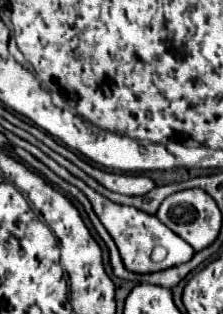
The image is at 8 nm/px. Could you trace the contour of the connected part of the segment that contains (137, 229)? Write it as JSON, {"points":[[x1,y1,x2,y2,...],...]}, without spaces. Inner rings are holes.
{"points":[[29,143,19,145,19,147,27,149,33,157,37,157,37,159,39,159,41,163,45,163,49,169,53,169,53,173,57,173,61,179,69,181,71,185,77,185,77,189,81,189,81,191,87,195,87,199,91,201,91,205,93,205,93,209,95,209,99,221,105,225,105,229,107,229,109,235,113,237,113,241,115,241,115,245,117,245,117,249,119,249,119,253,121,253,123,265,125,265,129,271,133,271,133,273,155,273,155,271,165,271,165,269,171,269,173,265,181,265,181,263,187,263,187,261,193,259,195,249,193,249,187,241,183,241,181,237,177,237,169,227,165,227,155,215,147,215,147,213,143,213,143,211,139,211,139,209,135,209,135,207,121,207,121,205,113,203,113,201,105,199,103,195,95,193,95,191,93,191,91,187,87,187,81,179,73,177,67,169,63,169,61,165,57,165,53,159,49,159,49,157,47,157,43,151,39,151,37,147,33,147,33,145,29,145],[155,245,167,247,167,259,165,259,163,263,153,263,151,257,149,257]]}

